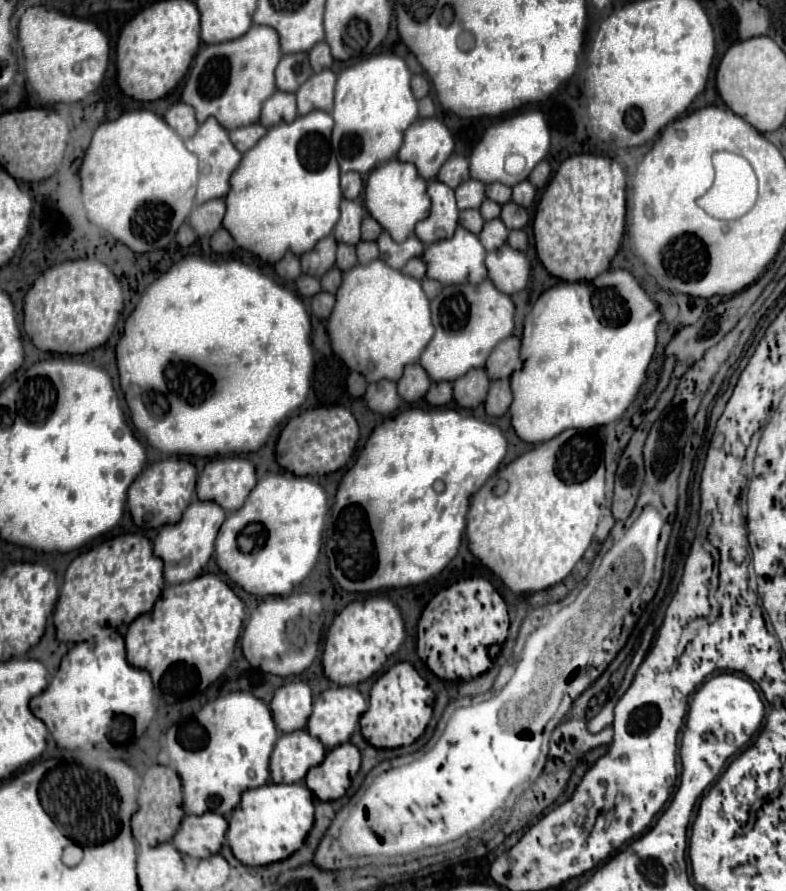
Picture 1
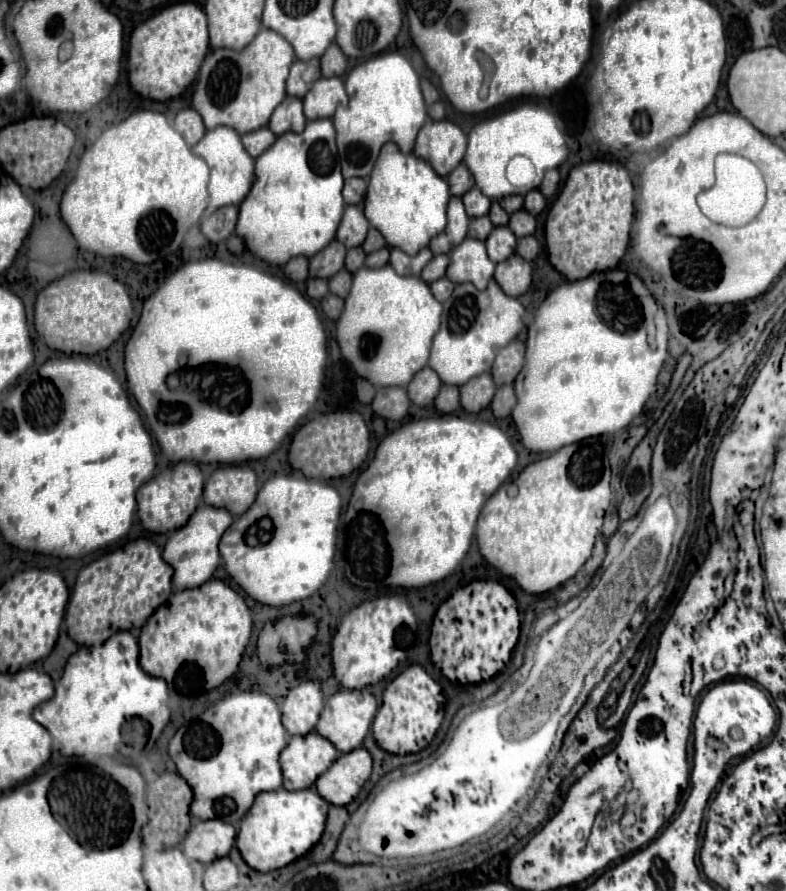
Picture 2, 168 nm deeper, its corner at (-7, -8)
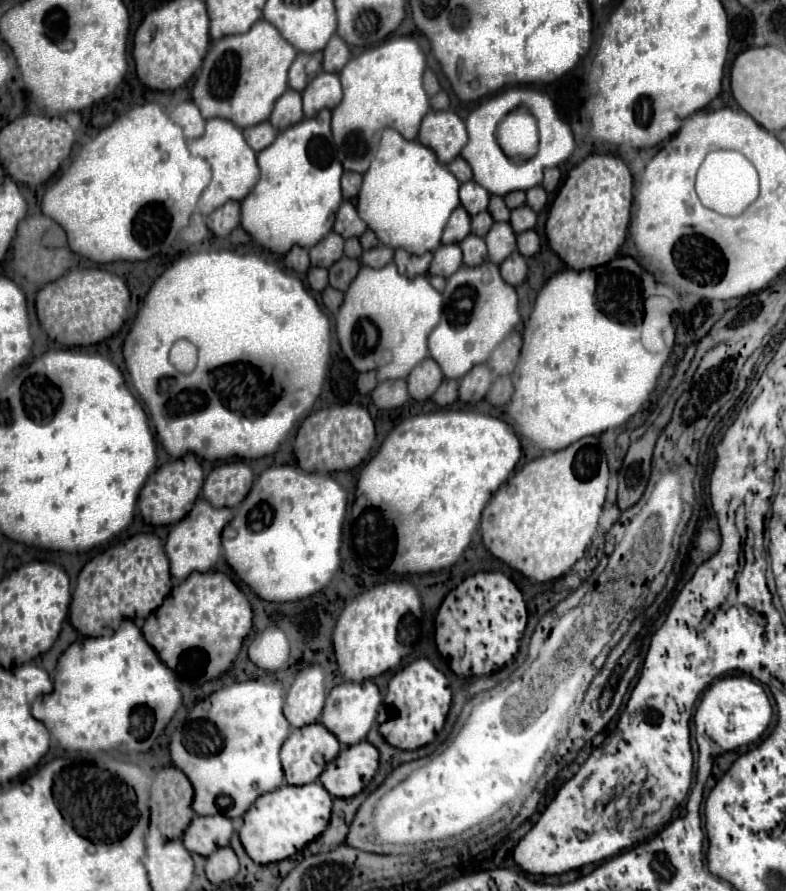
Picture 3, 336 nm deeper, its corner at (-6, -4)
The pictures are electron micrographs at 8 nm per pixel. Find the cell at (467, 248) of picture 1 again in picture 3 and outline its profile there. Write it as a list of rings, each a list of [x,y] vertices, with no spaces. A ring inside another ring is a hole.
[[[468,234],[464,242],[460,242],[460,248],[464,252],[464,264],[476,266],[476,262],[486,262],[486,244],[480,236]]]

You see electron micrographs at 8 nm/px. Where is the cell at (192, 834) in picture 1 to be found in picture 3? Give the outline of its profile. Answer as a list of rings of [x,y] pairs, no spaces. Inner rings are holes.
[[[220,814],[194,816],[182,836],[182,842],[190,852],[210,856],[218,848],[228,846],[232,832],[232,822],[228,818],[220,818]]]

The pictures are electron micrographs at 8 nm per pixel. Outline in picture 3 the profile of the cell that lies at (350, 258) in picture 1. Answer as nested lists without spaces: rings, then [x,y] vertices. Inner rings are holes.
[[[348,238],[344,244],[344,254],[348,258],[360,258],[362,256],[362,246],[358,242],[358,238]]]

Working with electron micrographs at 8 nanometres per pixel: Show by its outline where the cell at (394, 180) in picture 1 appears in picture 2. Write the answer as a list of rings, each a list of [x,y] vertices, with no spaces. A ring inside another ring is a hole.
[[[385,144],[369,178],[365,216],[369,224],[383,234],[389,246],[405,250],[407,254],[417,254],[417,250],[425,248],[429,240],[445,228],[449,198],[447,182],[437,176],[425,160],[415,154],[403,154],[393,144]]]

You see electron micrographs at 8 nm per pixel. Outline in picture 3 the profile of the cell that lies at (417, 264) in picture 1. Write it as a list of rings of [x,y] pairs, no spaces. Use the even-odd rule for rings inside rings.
[[[448,244],[448,246],[440,246],[436,252],[434,252],[434,260],[430,264],[430,270],[428,274],[430,276],[452,276],[462,264],[462,250],[458,244]]]

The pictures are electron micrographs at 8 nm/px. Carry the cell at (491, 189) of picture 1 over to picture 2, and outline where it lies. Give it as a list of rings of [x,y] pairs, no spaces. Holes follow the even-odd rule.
[[[505,196],[499,200],[499,204],[507,214],[513,214],[523,208],[523,196]]]

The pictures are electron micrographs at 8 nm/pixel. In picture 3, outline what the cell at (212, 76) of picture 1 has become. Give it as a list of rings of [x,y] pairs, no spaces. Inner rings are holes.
[[[258,20],[248,32],[216,40],[194,82],[192,98],[202,116],[226,118],[240,128],[256,126],[270,118],[274,102],[288,90],[288,68],[296,58],[296,50],[288,44],[276,26]]]

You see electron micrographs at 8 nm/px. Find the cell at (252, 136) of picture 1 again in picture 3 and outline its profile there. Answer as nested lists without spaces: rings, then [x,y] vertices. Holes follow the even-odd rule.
[[[262,122],[262,124],[256,124],[256,126],[252,126],[252,128],[248,128],[248,130],[244,130],[244,138],[246,138],[246,142],[252,146],[252,150],[256,150],[256,152],[260,152],[260,150],[264,150],[266,146],[270,146],[272,142],[274,142],[274,138],[276,138],[276,128],[270,124],[270,122]]]

